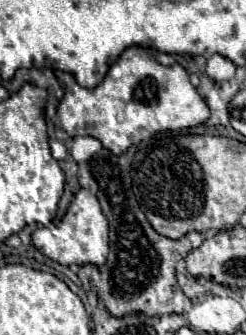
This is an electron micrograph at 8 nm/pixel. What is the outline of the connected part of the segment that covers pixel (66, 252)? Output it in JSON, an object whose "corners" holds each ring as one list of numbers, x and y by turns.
{"corners":[[81,189,73,203,69,205,69,211,65,213,63,221,51,231,47,227,41,227,33,233,33,245,47,257,51,257,53,261,61,263,61,265,103,265,103,261,107,259,109,253,109,225,107,225,107,217,103,217,101,205,99,201,95,201,95,195,91,195,87,189]]}

